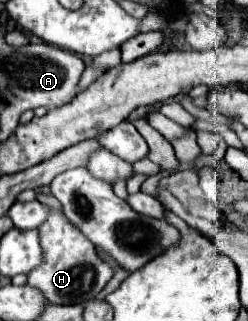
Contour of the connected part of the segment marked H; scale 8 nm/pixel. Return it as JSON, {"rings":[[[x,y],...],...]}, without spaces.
{"rings":[[[50,209],[46,223],[38,227],[38,233],[44,261],[36,267],[36,271],[30,271],[28,285],[40,289],[48,303],[84,305],[86,301],[94,299],[112,279],[112,267],[98,257],[94,245],[64,217],[62,209]]]}

